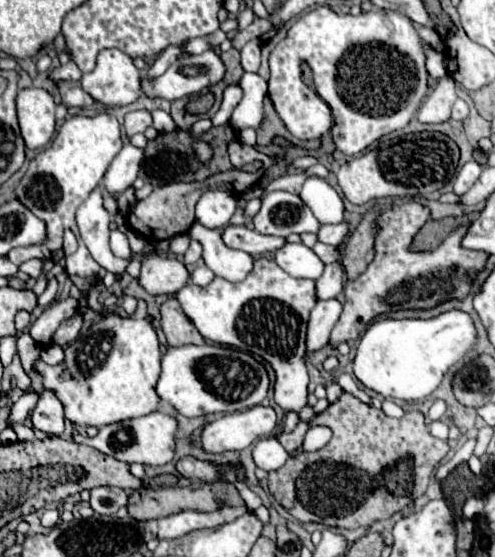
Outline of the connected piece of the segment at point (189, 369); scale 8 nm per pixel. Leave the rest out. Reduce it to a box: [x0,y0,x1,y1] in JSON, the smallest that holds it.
[155,344,267,418]

